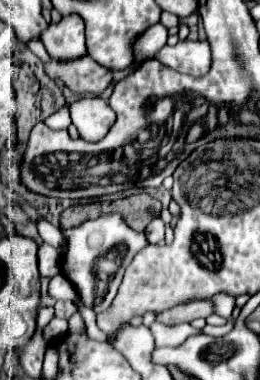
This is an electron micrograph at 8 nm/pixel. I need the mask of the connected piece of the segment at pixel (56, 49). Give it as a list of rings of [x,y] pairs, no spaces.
[[[64,16],[60,24],[50,24],[42,34],[42,42],[56,62],[78,60],[88,54],[84,42],[84,22],[80,16]]]

